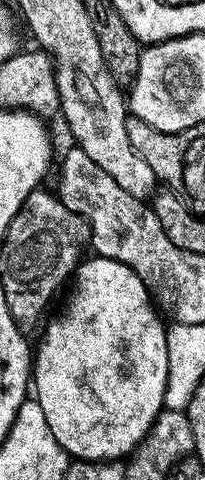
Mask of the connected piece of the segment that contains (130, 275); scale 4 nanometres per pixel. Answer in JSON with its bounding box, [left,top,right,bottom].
[34,255,168,461]

